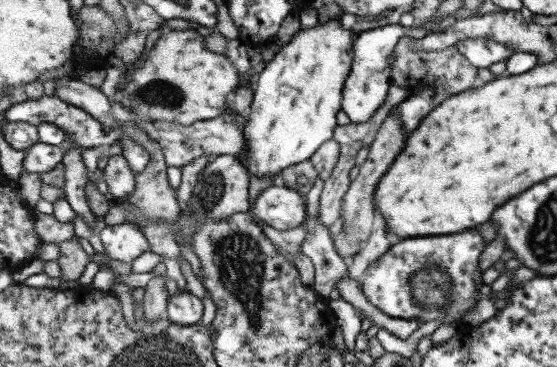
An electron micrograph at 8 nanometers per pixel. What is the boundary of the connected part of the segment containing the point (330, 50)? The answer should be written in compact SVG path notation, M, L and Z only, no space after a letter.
M330 20L311 28L300 28L291 42L285 44L274 57L266 63L255 85L254 99L249 117L244 125L246 154L239 160L250 167L255 165L257 172L252 175L275 177L277 183L284 168L294 164L311 161L312 155L330 139L335 138L336 115L343 111L342 101L346 81L353 71L355 54L355 29L344 29L340 20Z

